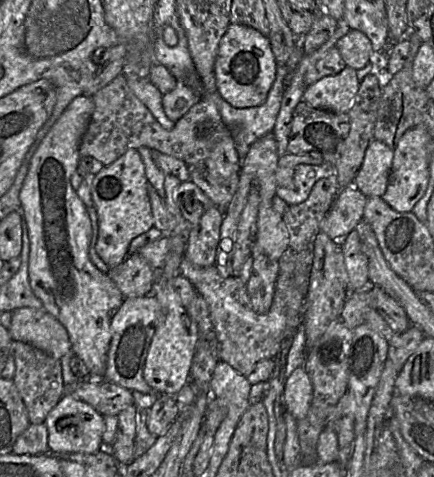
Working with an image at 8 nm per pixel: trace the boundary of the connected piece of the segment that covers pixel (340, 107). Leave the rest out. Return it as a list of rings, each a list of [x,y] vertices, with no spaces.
[[[345,67],[340,73],[326,76],[306,86],[302,100],[315,108],[333,113],[348,113],[359,90],[362,72]]]

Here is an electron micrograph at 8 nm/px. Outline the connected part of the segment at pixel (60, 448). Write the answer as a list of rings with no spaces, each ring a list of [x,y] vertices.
[[[64,394],[56,406],[45,419],[48,429],[48,446],[51,453],[70,454],[88,453],[92,454],[104,449],[102,435],[105,430],[105,419],[91,405]]]

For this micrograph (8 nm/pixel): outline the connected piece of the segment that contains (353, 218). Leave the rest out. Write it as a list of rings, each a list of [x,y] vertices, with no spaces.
[[[354,186],[341,187],[321,223],[321,231],[340,242],[363,220],[368,197]]]

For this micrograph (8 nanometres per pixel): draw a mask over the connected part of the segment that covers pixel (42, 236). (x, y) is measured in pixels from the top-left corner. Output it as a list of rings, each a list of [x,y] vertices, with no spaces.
[[[78,96],[52,126],[30,161],[19,195],[20,211],[17,212],[21,213],[27,225],[30,243],[28,273],[32,291],[42,302],[43,308],[66,328],[71,342],[71,352],[85,364],[91,379],[105,380],[103,376],[111,341],[111,319],[122,305],[124,297],[108,274],[101,272],[90,259],[91,220],[87,207],[71,184],[72,174],[78,168],[81,159],[80,142],[87,131],[94,108],[92,98]]]

